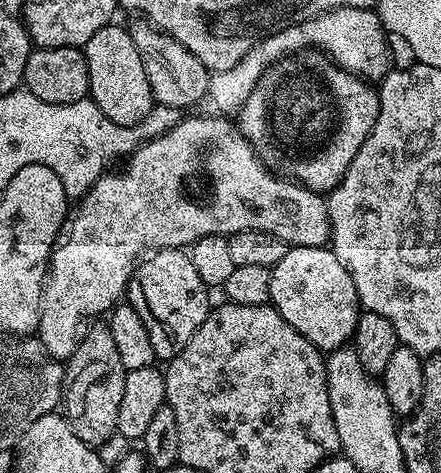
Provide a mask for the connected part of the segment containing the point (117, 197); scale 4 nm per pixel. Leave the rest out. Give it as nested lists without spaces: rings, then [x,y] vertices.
[[[211,114],[212,116],[188,116],[185,115],[166,134],[154,138],[150,142],[140,145],[135,152],[127,157],[125,166],[121,172],[109,171],[107,174],[99,176],[94,182],[94,186],[79,200],[75,201],[74,207],[69,211],[63,229],[56,241],[56,247],[52,249],[52,257],[48,259],[48,275],[44,277],[44,289],[40,295],[40,327],[38,329],[38,338],[42,346],[55,358],[55,360],[66,362],[74,354],[74,350],[84,337],[88,334],[90,321],[88,316],[100,316],[111,313],[117,304],[121,303],[122,297],[128,291],[128,283],[132,277],[132,272],[140,263],[142,257],[149,250],[159,250],[162,248],[183,249],[185,246],[195,244],[198,238],[207,236],[233,236],[236,232],[241,232],[249,228],[250,230],[262,230],[266,234],[274,234],[282,238],[290,246],[301,248],[302,246],[314,246],[323,248],[329,243],[332,231],[330,230],[330,218],[328,217],[328,205],[325,197],[319,192],[312,192],[309,188],[297,183],[292,178],[283,178],[272,176],[272,172],[267,163],[258,155],[253,148],[252,143],[240,133],[239,127],[232,124],[231,119],[225,118],[220,114]]]

